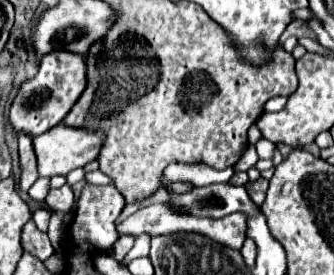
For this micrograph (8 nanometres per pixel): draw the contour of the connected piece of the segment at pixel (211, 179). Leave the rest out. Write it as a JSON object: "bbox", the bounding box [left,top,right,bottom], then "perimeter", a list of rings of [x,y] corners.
{"bbox":[164,165,234,187],"perimeter":[[[168,165],[168,169],[164,171],[164,181],[190,181],[196,187],[200,185],[210,185],[210,183],[218,183],[218,181],[228,181],[234,175],[234,167],[228,169],[215,170],[206,165]]]}

